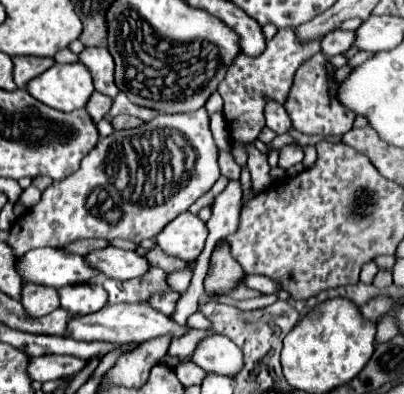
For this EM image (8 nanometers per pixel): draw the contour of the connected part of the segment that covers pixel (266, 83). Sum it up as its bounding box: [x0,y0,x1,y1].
[218,28,320,166]

